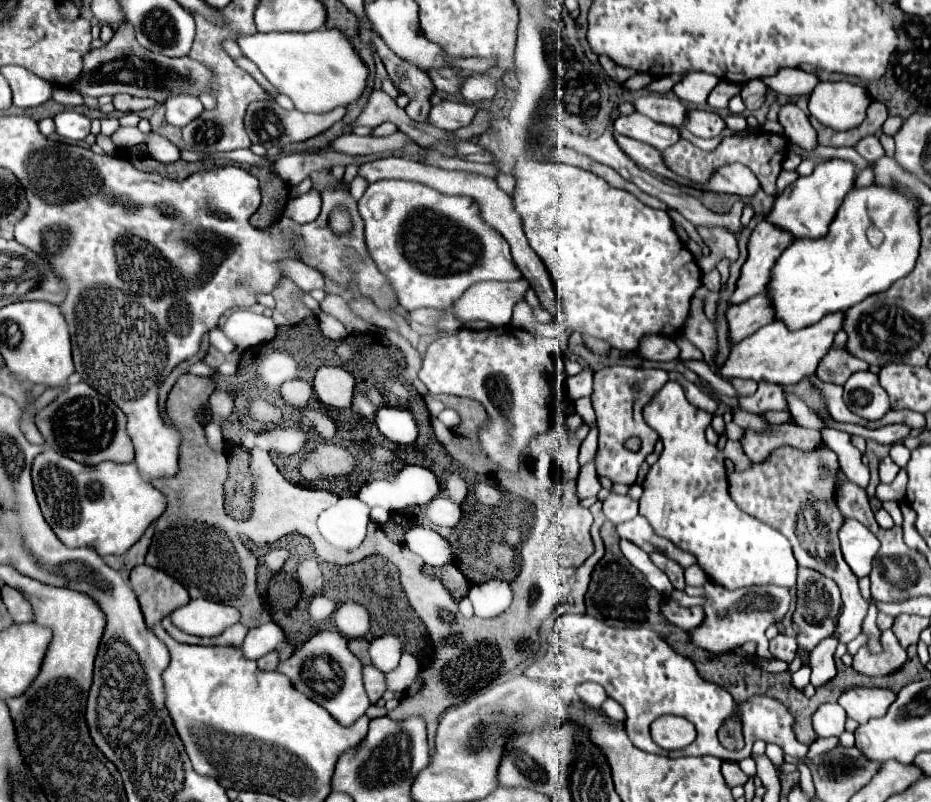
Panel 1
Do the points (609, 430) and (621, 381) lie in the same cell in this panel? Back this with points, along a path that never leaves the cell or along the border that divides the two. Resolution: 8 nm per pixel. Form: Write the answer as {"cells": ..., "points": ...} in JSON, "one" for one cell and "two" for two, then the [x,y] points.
{"cells":"one","points":[[608,412],[611,386]]}

